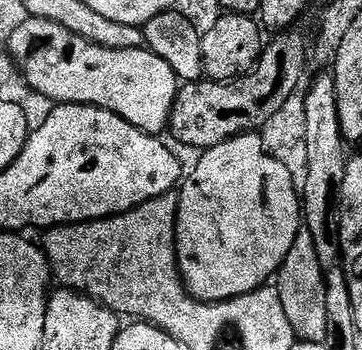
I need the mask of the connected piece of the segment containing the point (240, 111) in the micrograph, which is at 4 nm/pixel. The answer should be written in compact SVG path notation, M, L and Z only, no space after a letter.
M286 29L275 35L278 36L271 43L269 40L265 44L257 63L245 75L241 75L230 82L183 82L179 86L178 96L170 114L169 134L174 134L186 147L205 149L220 145L238 135L257 132L266 122L271 120L283 108L284 101L288 100L288 97L292 97L294 92L297 92L303 86L302 74L306 71L306 59L308 63L308 45L306 49L306 39L298 32L298 29Z

